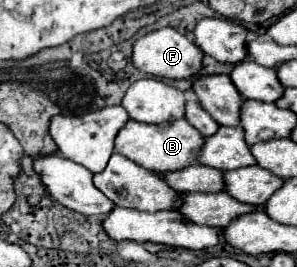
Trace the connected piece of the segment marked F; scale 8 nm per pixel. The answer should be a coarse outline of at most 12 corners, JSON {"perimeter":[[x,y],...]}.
{"perimeter":[[172,27],[142,35],[132,65],[152,77],[194,77],[204,53]]}

